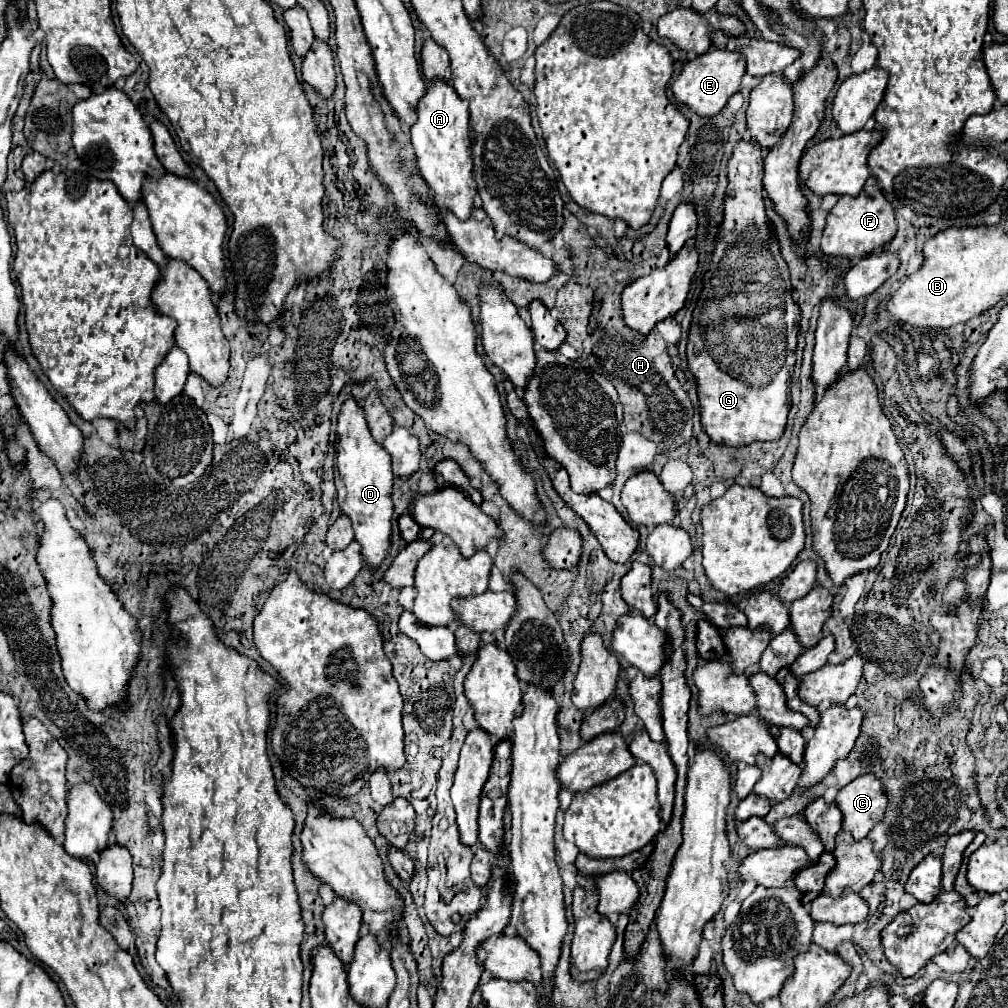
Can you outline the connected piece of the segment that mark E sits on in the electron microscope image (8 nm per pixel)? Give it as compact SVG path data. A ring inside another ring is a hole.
M710 47L704 55L696 55L690 61L684 63L682 73L678 79L672 83L674 97L688 105L694 113L702 117L712 117L724 109L728 99L740 89L742 77L746 73L746 59L744 55L736 51L726 51L726 49L716 49Z

